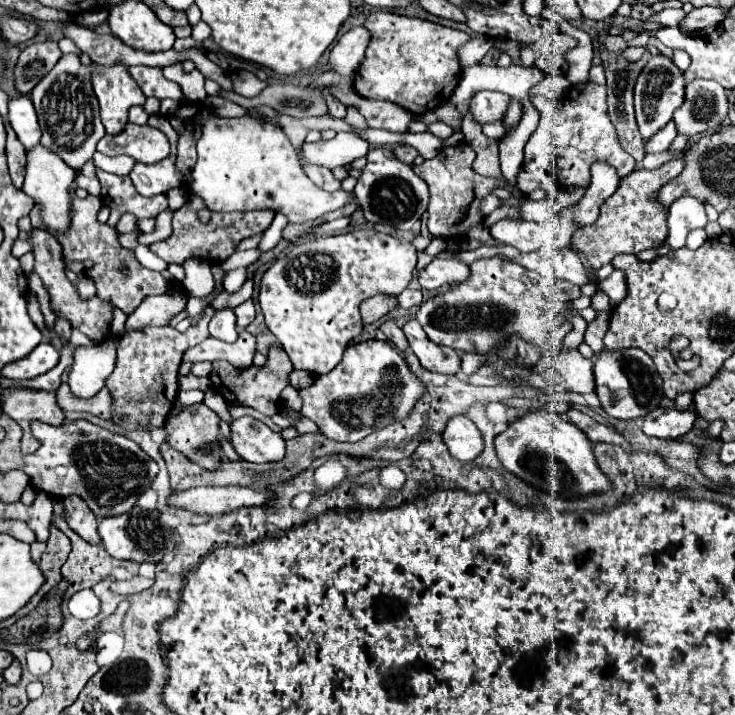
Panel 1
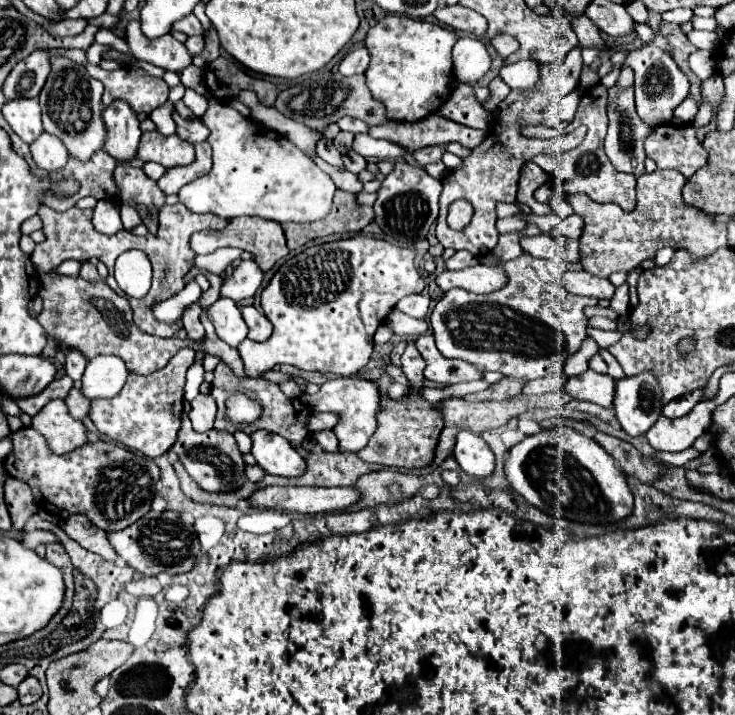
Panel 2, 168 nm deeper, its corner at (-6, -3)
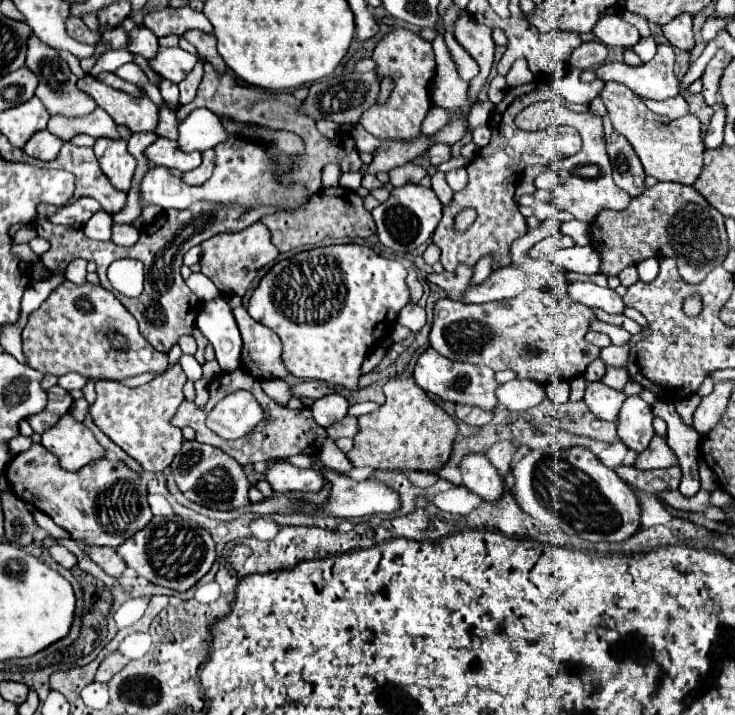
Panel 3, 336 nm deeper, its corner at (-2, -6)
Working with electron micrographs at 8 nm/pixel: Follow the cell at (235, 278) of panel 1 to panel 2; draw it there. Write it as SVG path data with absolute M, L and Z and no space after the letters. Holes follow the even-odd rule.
M219 298L207 310L211 324L215 326L217 336L227 342L231 348L237 348L247 338L245 320L237 308L237 304L229 298Z

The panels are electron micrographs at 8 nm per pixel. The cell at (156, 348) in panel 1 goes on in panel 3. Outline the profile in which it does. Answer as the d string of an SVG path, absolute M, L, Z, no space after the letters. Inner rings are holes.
M179 363L169 367L163 375L157 375L141 387L125 387L119 381L97 381L97 399L89 407L93 423L117 443L129 457L139 461L147 471L163 471L173 457L181 451L181 429L171 425L171 419L183 397L183 385L187 377Z

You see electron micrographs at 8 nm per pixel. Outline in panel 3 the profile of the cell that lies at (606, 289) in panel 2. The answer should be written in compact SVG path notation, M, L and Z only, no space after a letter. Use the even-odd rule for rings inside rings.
M569 283L569 297L587 307L599 307L607 313L623 313L623 299L609 287L599 287L595 283Z

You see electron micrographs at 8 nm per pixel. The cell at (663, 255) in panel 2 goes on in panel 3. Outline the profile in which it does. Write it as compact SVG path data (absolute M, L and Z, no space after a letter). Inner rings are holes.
M649 257L649 259L641 261L637 265L637 269L639 269L639 279L641 281L653 281L659 273L659 261L657 261L657 257Z

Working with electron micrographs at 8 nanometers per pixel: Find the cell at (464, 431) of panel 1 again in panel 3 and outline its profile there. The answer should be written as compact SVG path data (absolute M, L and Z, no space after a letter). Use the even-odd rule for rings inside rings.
M481 453L463 455L459 469L463 473L463 485L477 493L481 499L495 501L505 493L505 483L489 459Z

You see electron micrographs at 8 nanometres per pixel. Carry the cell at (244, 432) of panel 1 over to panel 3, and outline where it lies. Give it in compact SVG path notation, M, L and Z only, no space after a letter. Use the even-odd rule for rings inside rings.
M269 459L265 477L275 491L319 491L325 483L319 471L299 469L283 459Z

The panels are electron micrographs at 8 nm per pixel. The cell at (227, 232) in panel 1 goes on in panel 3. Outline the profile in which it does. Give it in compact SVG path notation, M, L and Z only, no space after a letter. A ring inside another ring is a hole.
M261 221L249 225L247 229L239 231L239 233L219 233L213 235L209 239L205 239L201 245L201 273L207 275L221 293L231 295L245 295L245 291L251 287L253 279L257 277L257 271L261 267L265 267L267 263L275 261L279 251L277 247L271 243L271 233L265 225L261 225Z

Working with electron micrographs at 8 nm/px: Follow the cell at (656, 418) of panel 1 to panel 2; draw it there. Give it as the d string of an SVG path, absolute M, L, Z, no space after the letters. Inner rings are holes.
M719 398L709 402L699 402L687 416L677 420L669 420L661 416L645 436L655 450L681 452L693 446L693 442L709 430L711 412L717 406L719 406Z

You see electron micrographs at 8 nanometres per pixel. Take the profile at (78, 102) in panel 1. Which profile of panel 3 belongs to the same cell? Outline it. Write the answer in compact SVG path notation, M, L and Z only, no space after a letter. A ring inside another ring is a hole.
M37 37L29 39L27 63L25 65L29 69L33 69L33 73L37 73L37 77L39 77L39 85L37 85L35 95L41 99L41 103L45 105L49 115L83 117L83 115L89 115L89 113L93 113L97 109L97 103L93 101L93 97L89 97L85 91L77 89L77 77L71 73L69 65L57 55L57 51L53 51L45 43L37 41Z

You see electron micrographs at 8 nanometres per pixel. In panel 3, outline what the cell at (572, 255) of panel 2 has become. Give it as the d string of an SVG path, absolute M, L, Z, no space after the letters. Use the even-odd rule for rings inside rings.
M575 245L569 249L561 249L551 255L551 261L565 271L575 271L575 273L599 273L601 259L597 257L597 251L591 245Z

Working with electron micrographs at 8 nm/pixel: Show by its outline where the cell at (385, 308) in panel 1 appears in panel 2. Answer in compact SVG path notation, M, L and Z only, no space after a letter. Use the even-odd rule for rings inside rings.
M397 308L387 316L387 326L399 336L421 336L427 332L427 322L401 314Z

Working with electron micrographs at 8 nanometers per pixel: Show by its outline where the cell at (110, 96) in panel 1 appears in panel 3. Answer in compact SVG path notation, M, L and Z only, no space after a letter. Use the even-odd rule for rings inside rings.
M99 137L93 145L95 155L99 159L101 171L113 181L113 187L121 191L129 191L131 179L135 173L135 157L127 149L125 139L109 139L109 137Z

